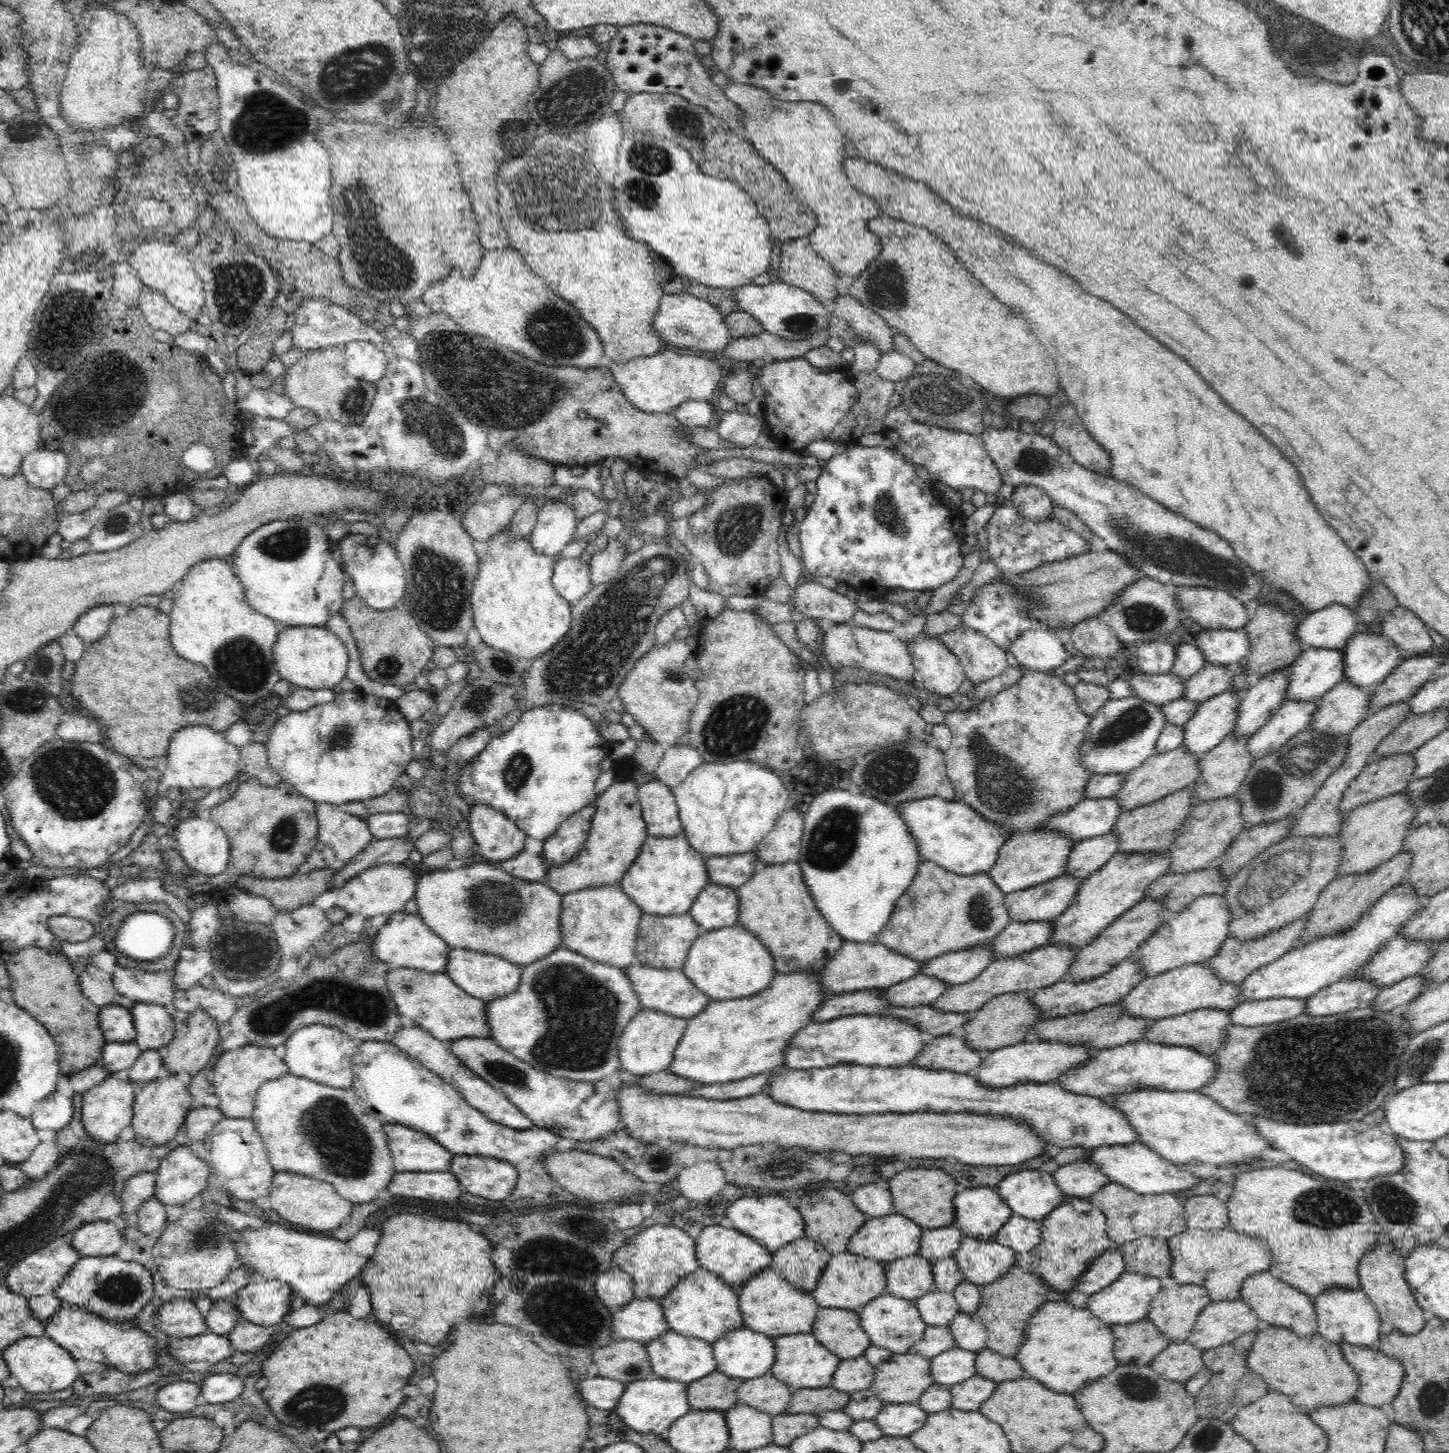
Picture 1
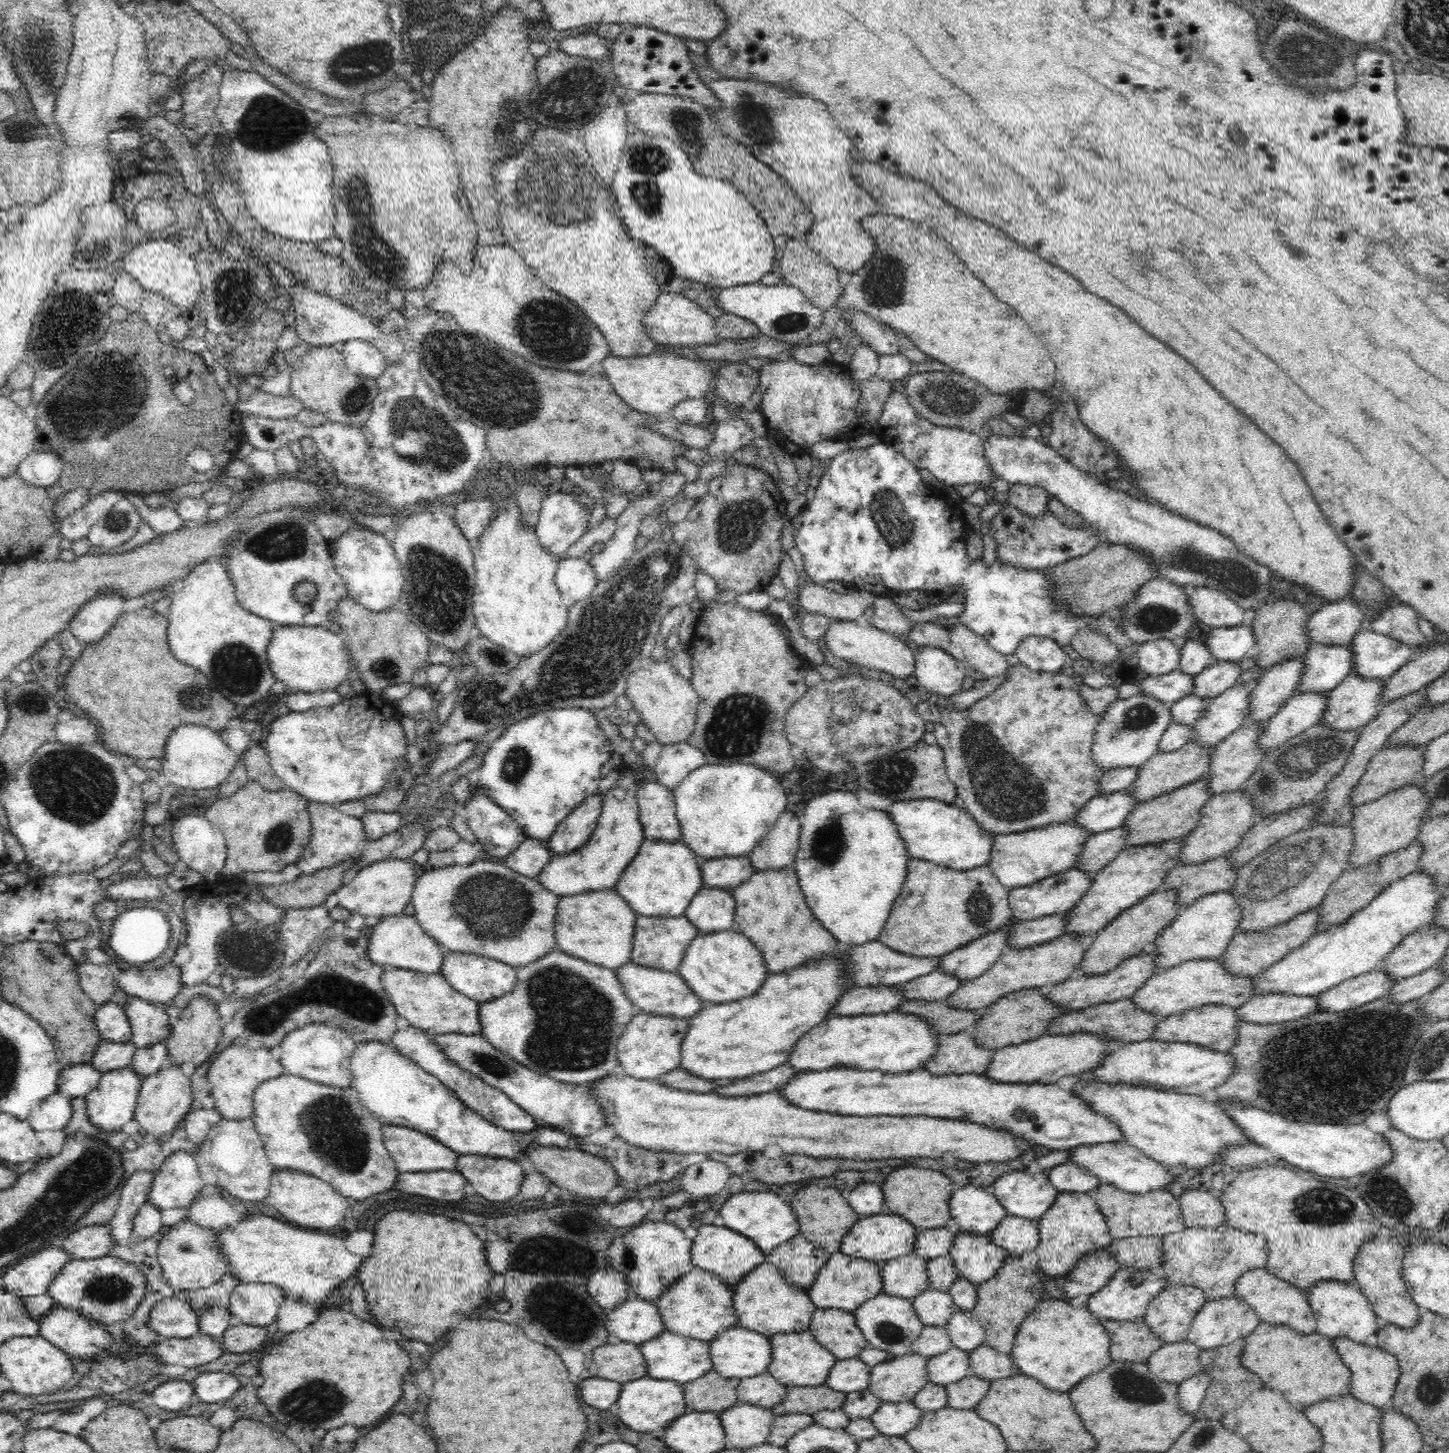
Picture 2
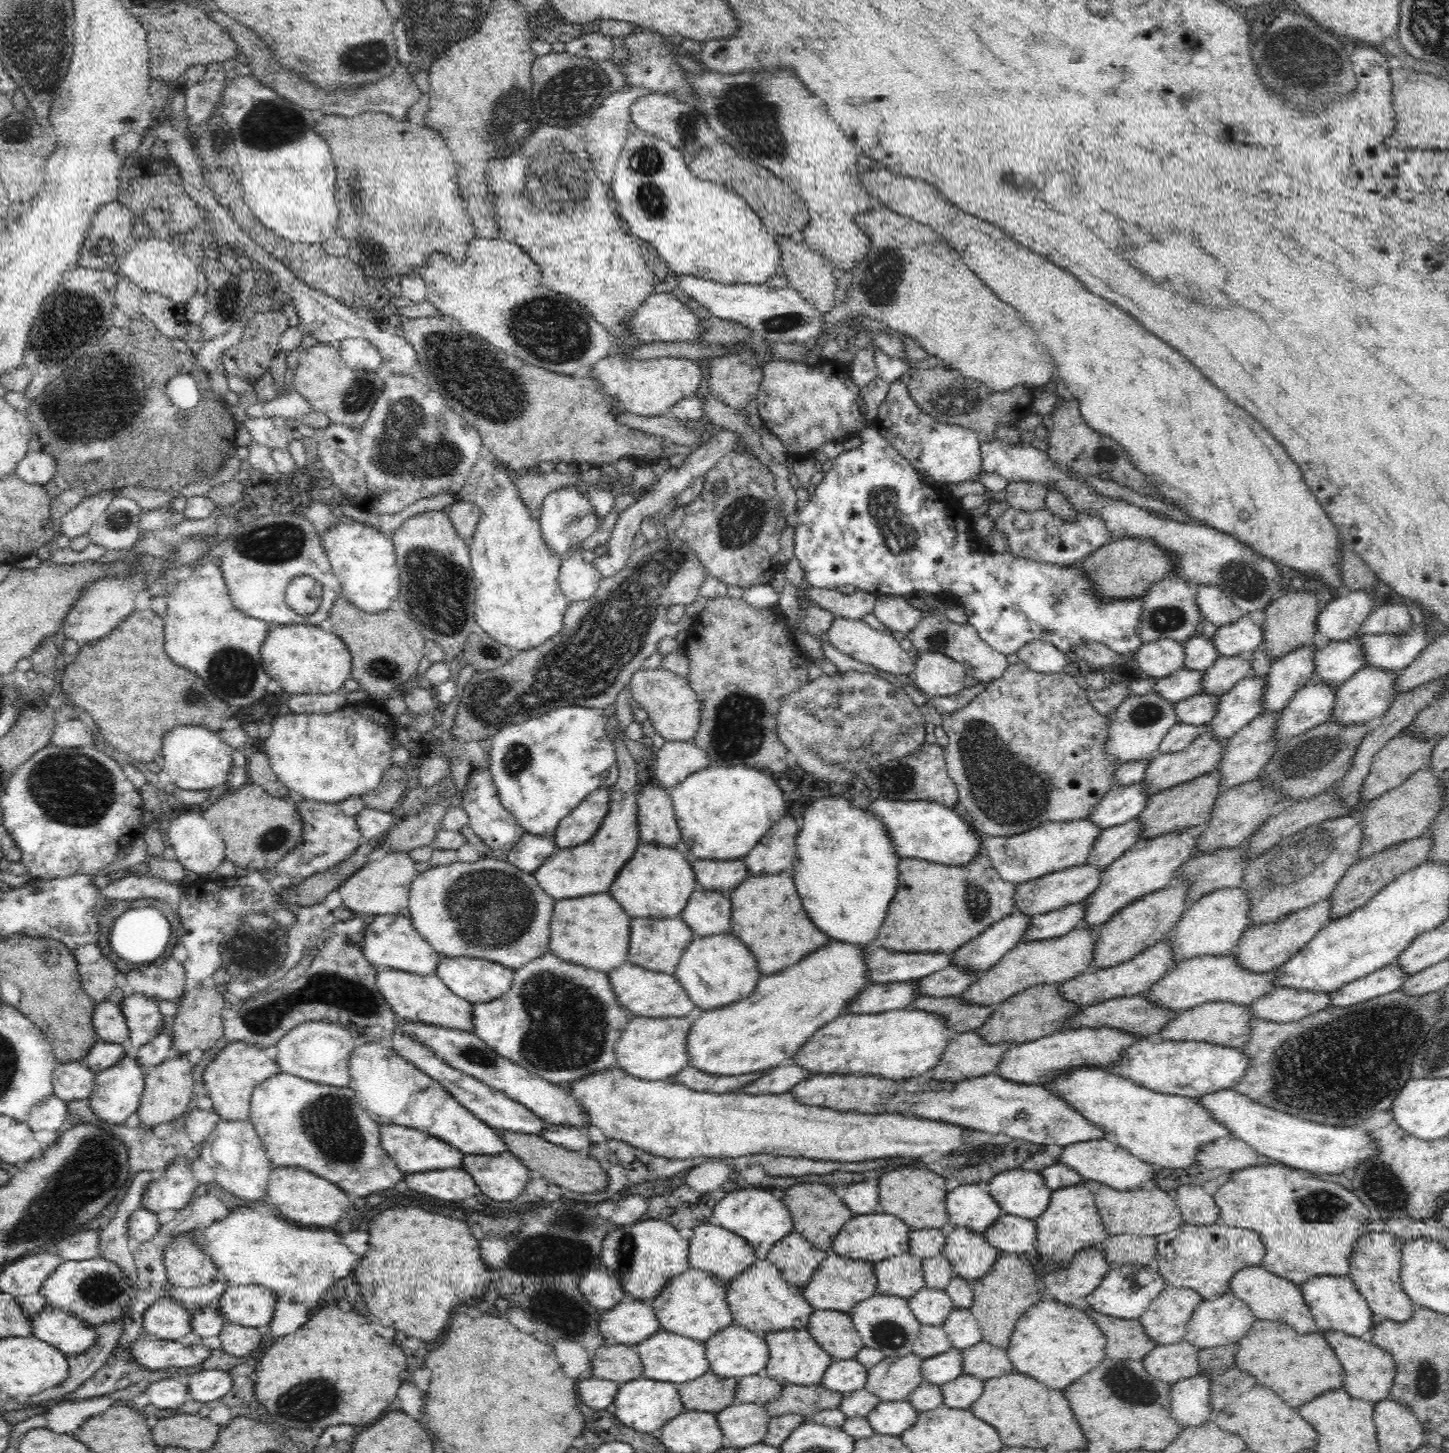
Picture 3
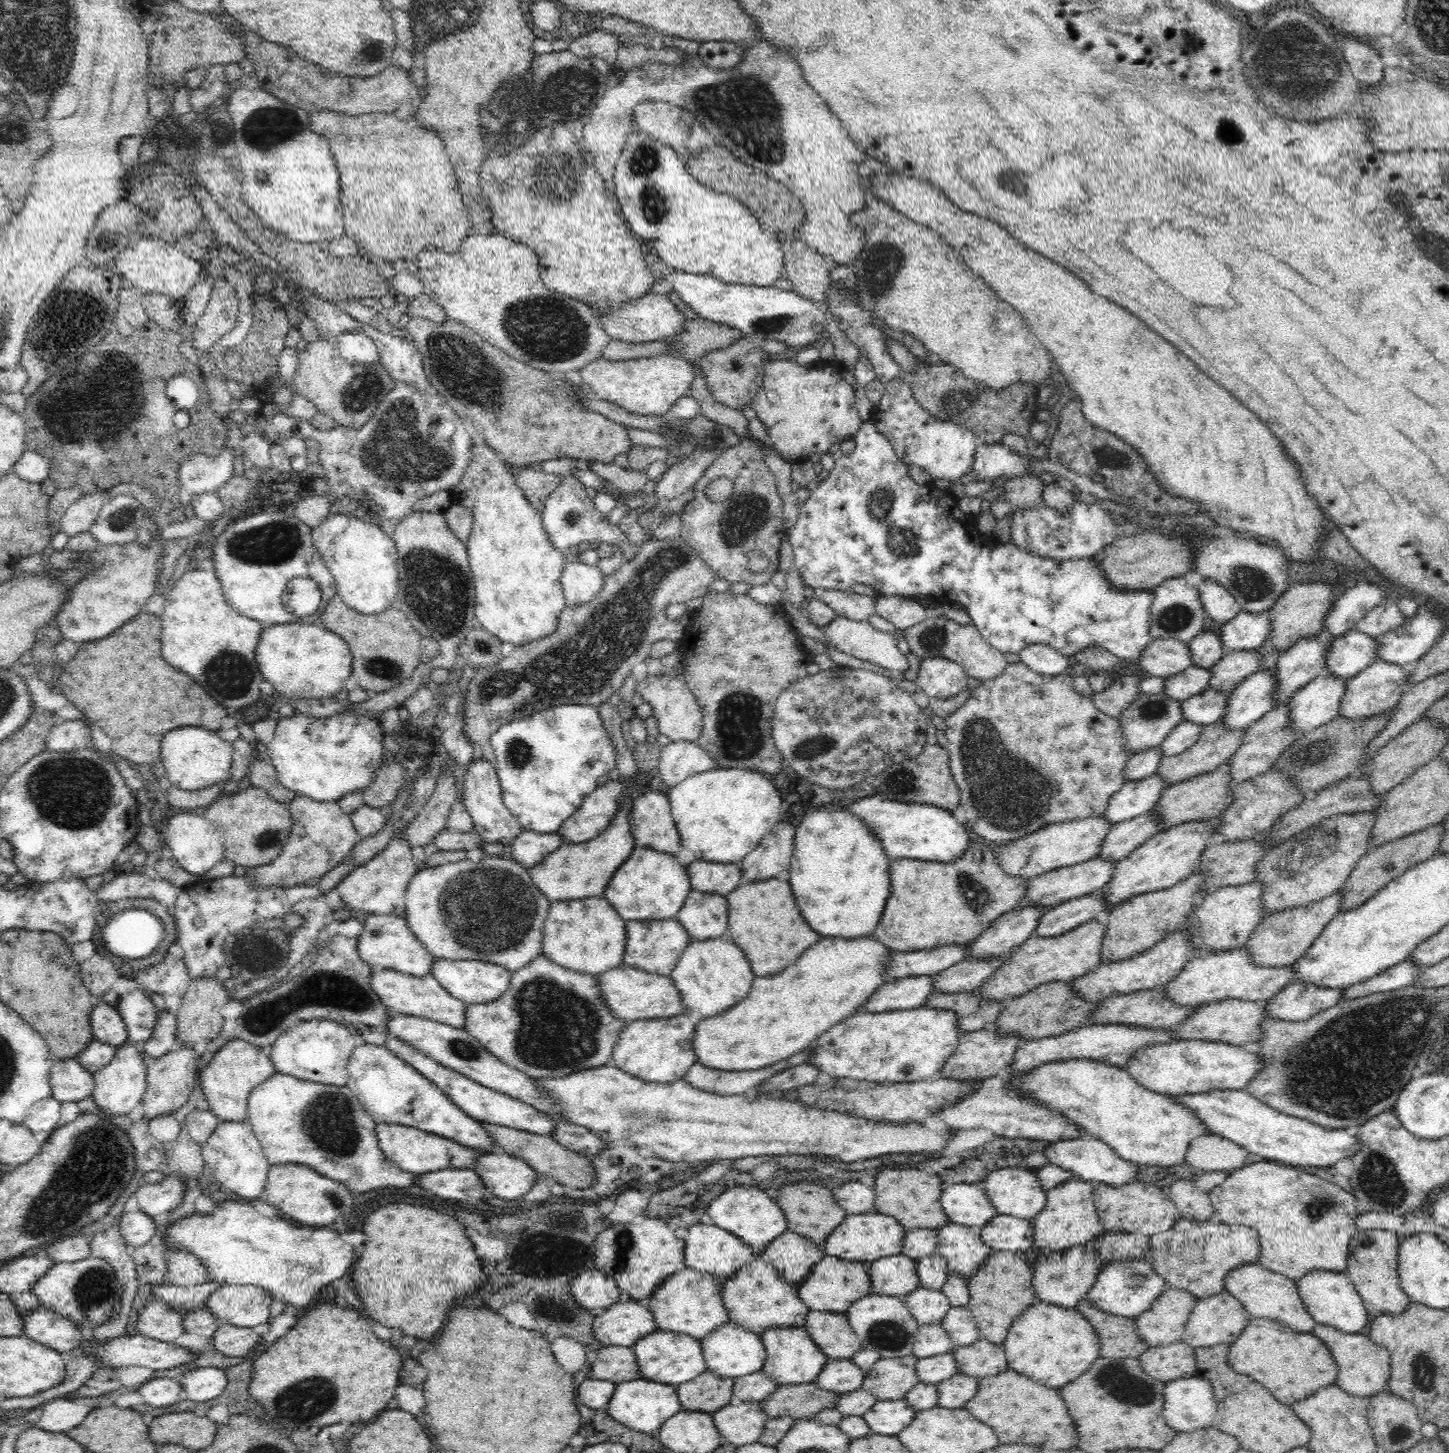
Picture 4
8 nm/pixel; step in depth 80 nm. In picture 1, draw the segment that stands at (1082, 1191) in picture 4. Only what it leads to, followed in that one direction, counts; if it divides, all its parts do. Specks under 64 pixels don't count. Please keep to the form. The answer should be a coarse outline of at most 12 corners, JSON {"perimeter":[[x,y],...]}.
{"perimeter":[[1068,1197],[1041,1225],[1031,1270],[1070,1292],[1111,1249],[1104,1213]]}

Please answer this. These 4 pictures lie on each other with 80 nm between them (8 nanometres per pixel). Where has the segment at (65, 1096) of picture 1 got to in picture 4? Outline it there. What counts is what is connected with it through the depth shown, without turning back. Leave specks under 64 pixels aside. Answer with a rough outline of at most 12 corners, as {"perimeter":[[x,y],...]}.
{"perimeter":[[38,1101],[25,1120],[36,1134],[50,1138],[60,1124],[61,1102]]}

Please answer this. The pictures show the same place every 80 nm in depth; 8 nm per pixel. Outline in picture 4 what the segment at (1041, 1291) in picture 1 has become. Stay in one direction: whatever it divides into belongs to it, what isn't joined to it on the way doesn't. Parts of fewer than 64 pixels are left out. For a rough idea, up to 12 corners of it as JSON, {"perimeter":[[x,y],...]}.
{"perimeter":[[992,1251],[967,1278],[980,1339],[1000,1345],[1038,1301],[1027,1254]]}

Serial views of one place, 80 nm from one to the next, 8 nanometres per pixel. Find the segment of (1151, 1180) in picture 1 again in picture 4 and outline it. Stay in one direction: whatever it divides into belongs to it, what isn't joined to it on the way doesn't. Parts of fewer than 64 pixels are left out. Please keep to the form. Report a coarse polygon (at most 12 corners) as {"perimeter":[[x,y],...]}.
{"perimeter":[[1087,1138],[1050,1143],[1044,1154],[1075,1179],[1137,1182],[1138,1164]]}

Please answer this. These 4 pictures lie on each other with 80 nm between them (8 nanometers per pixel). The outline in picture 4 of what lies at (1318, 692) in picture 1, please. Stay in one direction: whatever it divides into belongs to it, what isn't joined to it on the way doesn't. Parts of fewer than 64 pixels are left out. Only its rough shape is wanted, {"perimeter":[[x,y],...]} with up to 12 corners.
{"perimeter":[[1352,629],[1331,642],[1327,670],[1345,681],[1378,661],[1376,638]]}

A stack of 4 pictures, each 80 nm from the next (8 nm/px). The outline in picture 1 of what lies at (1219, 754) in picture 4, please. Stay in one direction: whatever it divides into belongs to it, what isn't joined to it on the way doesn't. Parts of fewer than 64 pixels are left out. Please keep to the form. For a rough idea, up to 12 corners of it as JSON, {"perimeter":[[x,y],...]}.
{"perimeter":[[1184,746],[1150,756],[1114,794],[1120,812],[1192,786],[1199,759]]}

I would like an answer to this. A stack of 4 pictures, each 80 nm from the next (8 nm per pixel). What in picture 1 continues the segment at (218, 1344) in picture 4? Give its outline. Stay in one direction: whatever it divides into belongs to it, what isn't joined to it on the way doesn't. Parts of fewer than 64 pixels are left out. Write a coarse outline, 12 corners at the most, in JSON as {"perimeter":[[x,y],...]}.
{"perimeter":[[246,1319],[228,1334],[235,1351],[252,1352],[266,1346],[273,1325]]}

